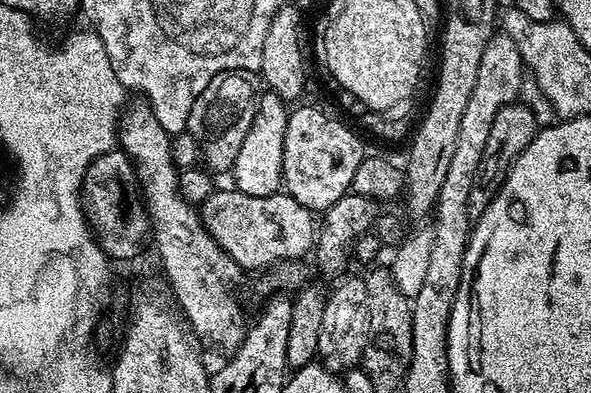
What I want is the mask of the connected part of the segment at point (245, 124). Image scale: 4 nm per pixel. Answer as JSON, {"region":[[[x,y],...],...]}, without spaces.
{"region":[[[239,71],[218,73],[212,78],[210,85],[206,85],[202,93],[198,93],[198,101],[194,101],[190,109],[186,131],[200,146],[203,166],[209,172],[231,172],[238,157],[238,149],[242,149],[242,141],[246,141],[246,133],[250,133],[258,102],[258,91],[252,88],[248,79],[251,78]]]}

